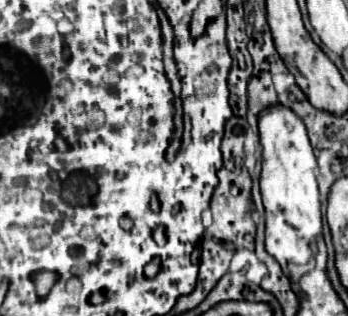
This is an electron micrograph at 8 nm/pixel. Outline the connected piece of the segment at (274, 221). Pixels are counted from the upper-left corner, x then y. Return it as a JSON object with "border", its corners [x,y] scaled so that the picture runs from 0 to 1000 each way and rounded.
{"border":[[[761,339],[744,364],[744,421],[756,465],[750,617],[761,649],[761,788],[825,858],[825,839],[876,839],[894,820],[888,763],[922,744],[922,636],[905,566],[911,503],[876,389],[830,339]]]}

